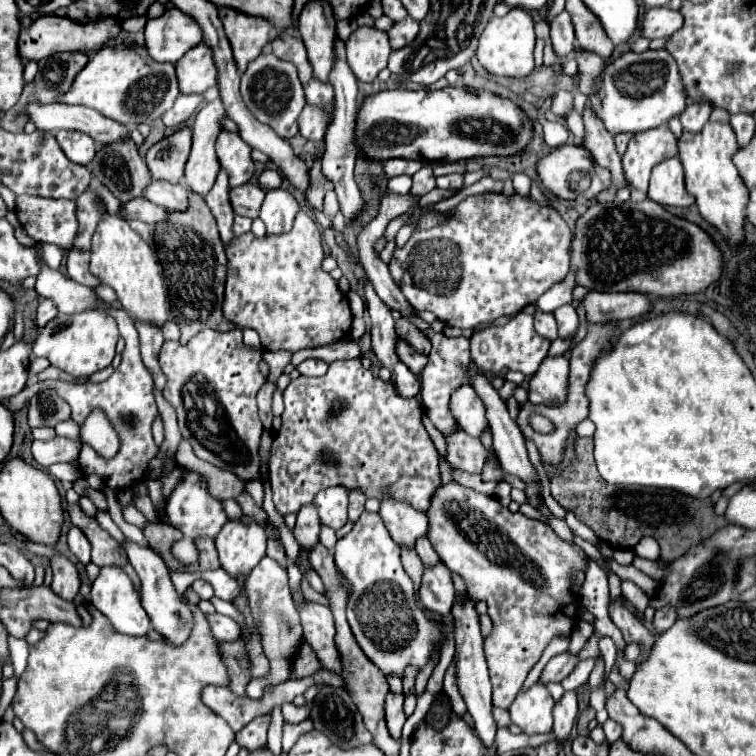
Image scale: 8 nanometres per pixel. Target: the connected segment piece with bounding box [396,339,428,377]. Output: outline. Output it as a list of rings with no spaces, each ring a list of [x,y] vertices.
[[[398,341],[398,345],[396,345],[396,353],[398,353],[398,357],[400,357],[400,361],[418,377],[420,375],[420,371],[428,365],[428,357],[426,355],[420,355],[418,351],[414,351],[410,345],[406,345],[406,341]]]

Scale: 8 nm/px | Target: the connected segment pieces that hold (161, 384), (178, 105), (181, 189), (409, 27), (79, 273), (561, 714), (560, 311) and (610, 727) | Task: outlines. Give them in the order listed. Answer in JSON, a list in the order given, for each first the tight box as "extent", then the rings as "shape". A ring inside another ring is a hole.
[{"extent":[136,323,166,391],"shape":[[[136,323],[136,327],[138,327],[138,333],[140,333],[142,361],[144,361],[146,369],[150,371],[150,375],[154,379],[154,389],[164,391],[166,375],[162,373],[162,369],[158,365],[158,353],[160,353],[160,347],[164,343],[162,331],[154,331],[154,327],[142,327],[142,323]]]},{"extent":[162,93,202,127],"shape":[[[180,93],[176,103],[172,105],[172,109],[168,109],[162,115],[164,125],[166,127],[178,127],[186,119],[190,119],[190,115],[198,109],[200,103],[202,103],[202,95],[184,95],[184,93]]]},{"extent":[144,179,188,211],"shape":[[[152,179],[144,191],[144,197],[156,205],[162,205],[168,209],[178,209],[178,211],[186,209],[186,205],[188,205],[188,189],[180,183]]]},{"extent":[386,15,418,49],"shape":[[[408,15],[402,21],[394,21],[386,33],[390,37],[392,49],[400,49],[406,43],[410,43],[410,39],[414,39],[414,35],[418,33],[418,21],[410,19],[410,15]]]},{"extent":[66,247,98,287],"shape":[[[78,247],[68,249],[68,257],[66,257],[66,269],[68,269],[68,277],[80,285],[88,285],[88,287],[98,287],[98,279],[94,279],[94,275],[90,275],[88,271],[90,265],[90,251],[82,251]]]},{"extent":[554,691,578,745],"shape":[[[566,691],[564,697],[554,705],[554,733],[556,741],[564,745],[578,717],[578,697],[574,691]]]},{"extent":[554,303,580,341],"shape":[[[574,303],[558,307],[558,309],[554,311],[554,317],[556,317],[556,323],[558,323],[558,337],[560,337],[562,341],[570,339],[570,337],[576,333],[578,323],[580,323]]]},{"extent":[604,719,622,743],"shape":[[[608,719],[606,723],[604,723],[604,733],[606,733],[606,743],[614,743],[614,741],[618,741],[620,739],[620,735],[622,735],[622,727],[618,727],[618,723],[614,723],[612,719]]]}]

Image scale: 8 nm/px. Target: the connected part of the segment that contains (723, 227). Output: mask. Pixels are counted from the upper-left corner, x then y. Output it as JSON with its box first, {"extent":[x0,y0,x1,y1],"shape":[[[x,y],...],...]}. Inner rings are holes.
{"extent":[678,123,750,247],"shape":[[[706,123],[706,127],[698,135],[690,135],[684,131],[678,139],[678,149],[686,173],[686,191],[696,197],[702,219],[714,225],[730,247],[740,247],[744,243],[746,205],[750,195],[748,187],[738,175],[738,169],[732,163],[732,157],[738,151],[732,127],[728,123]]]}

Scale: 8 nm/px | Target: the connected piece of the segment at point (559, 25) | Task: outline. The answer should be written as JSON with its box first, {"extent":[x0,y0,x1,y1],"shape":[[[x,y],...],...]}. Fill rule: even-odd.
{"extent":[550,11,574,57],"shape":[[[562,11],[552,19],[550,41],[556,57],[566,57],[568,53],[574,51],[574,29],[572,29],[570,15],[566,11]]]}

